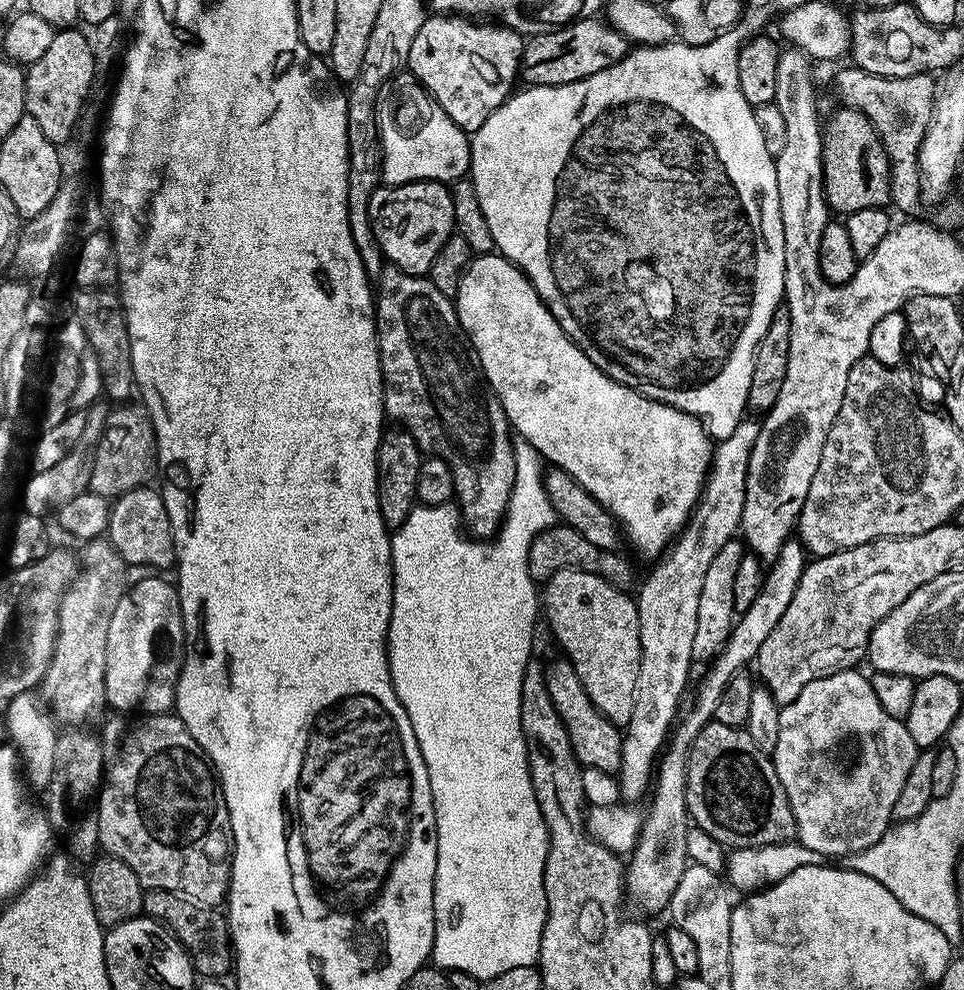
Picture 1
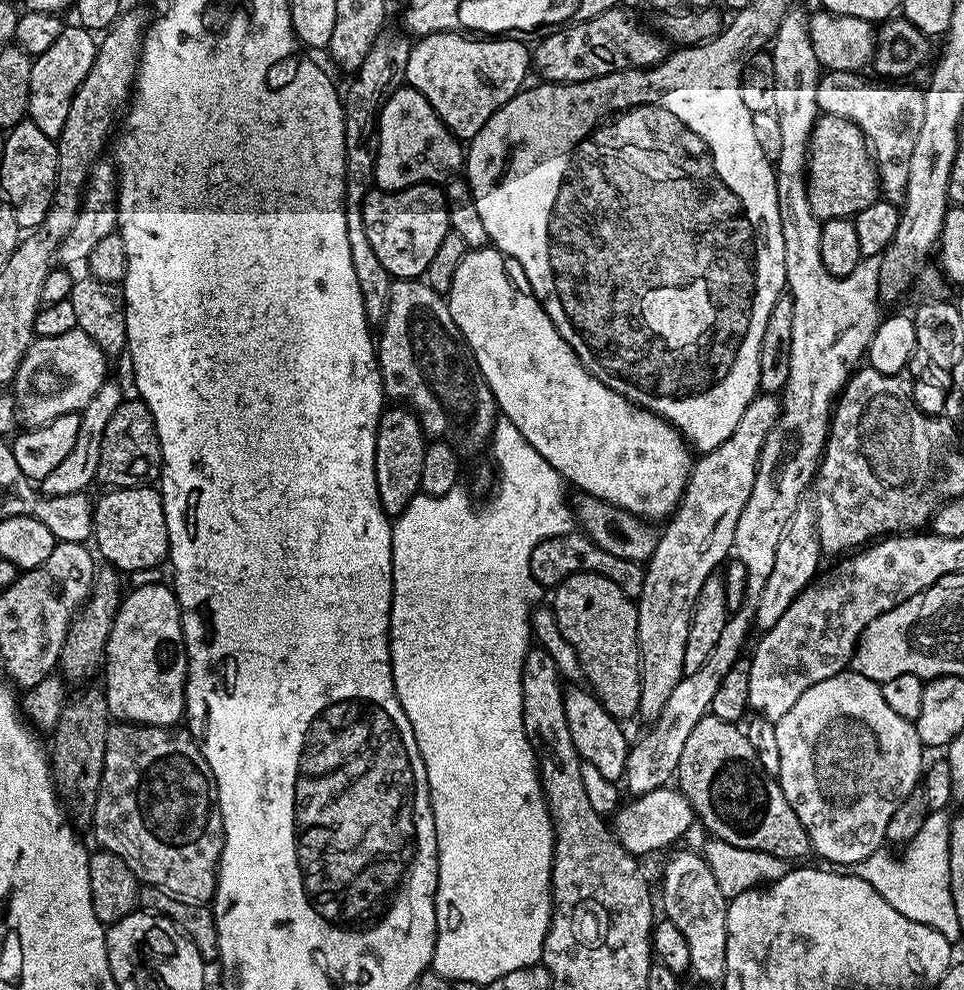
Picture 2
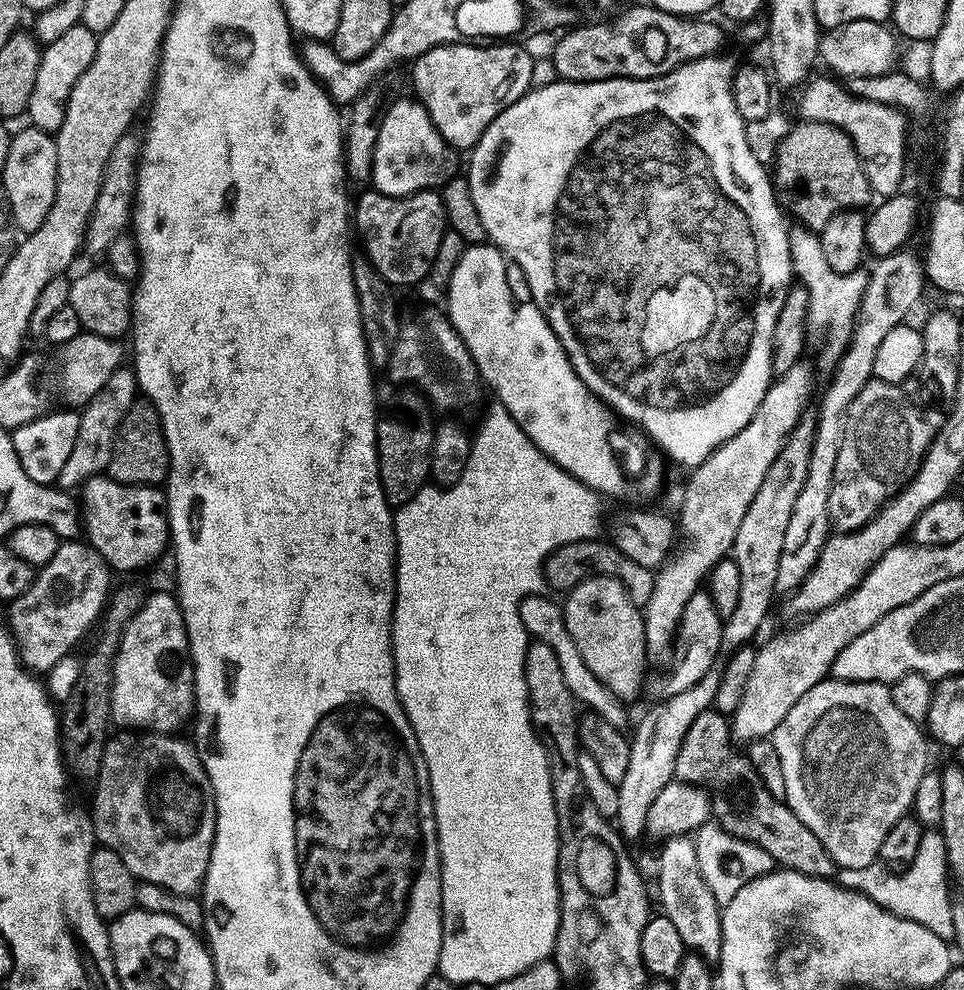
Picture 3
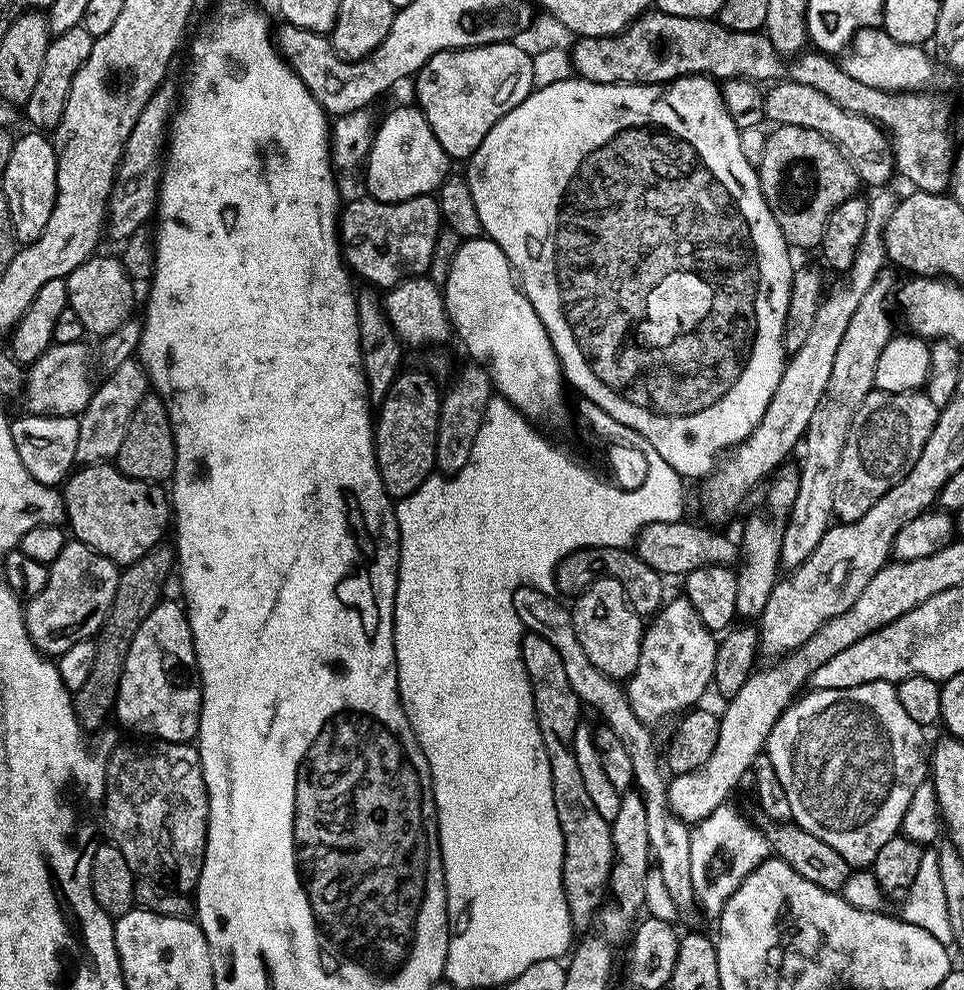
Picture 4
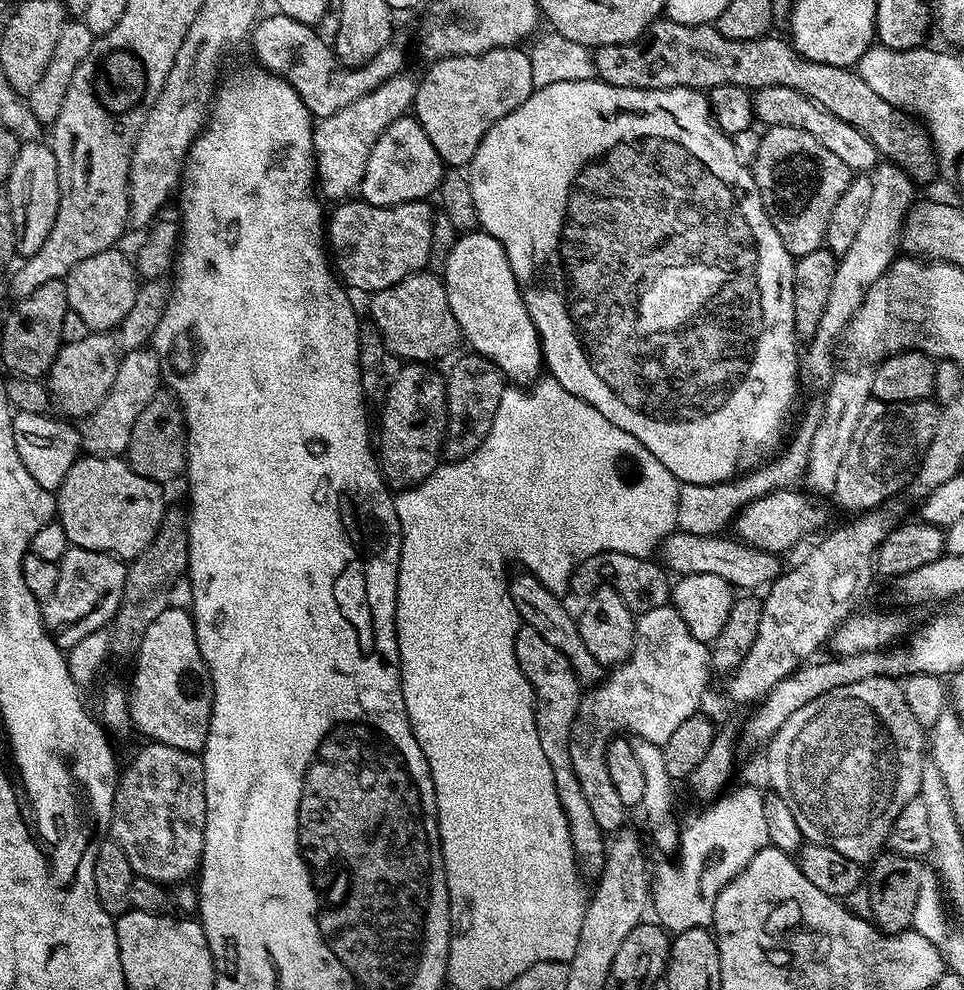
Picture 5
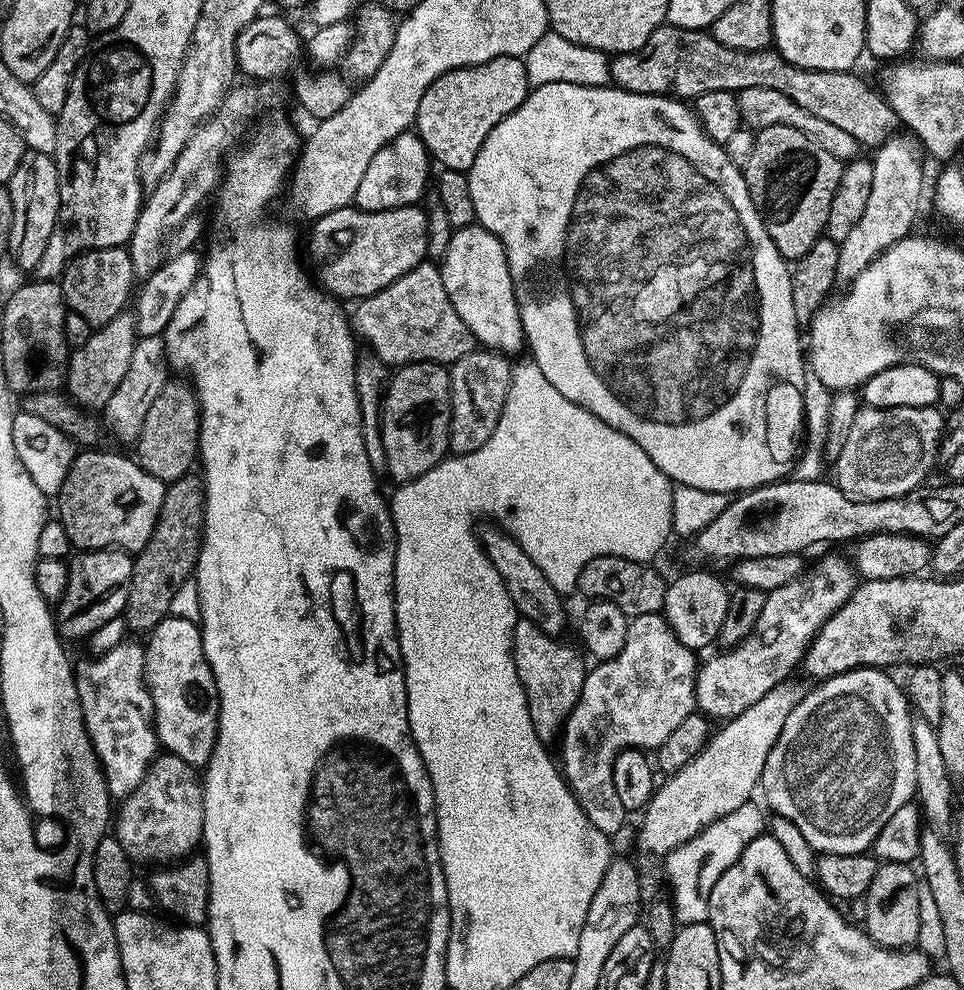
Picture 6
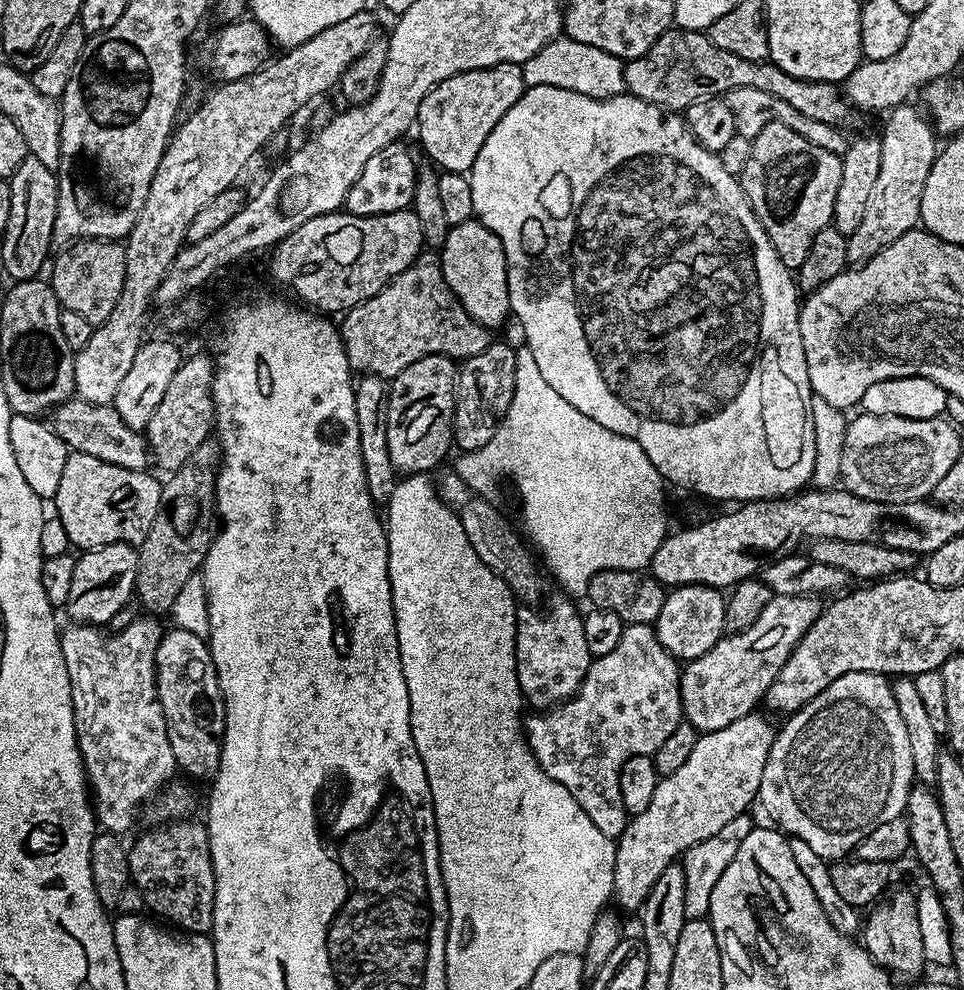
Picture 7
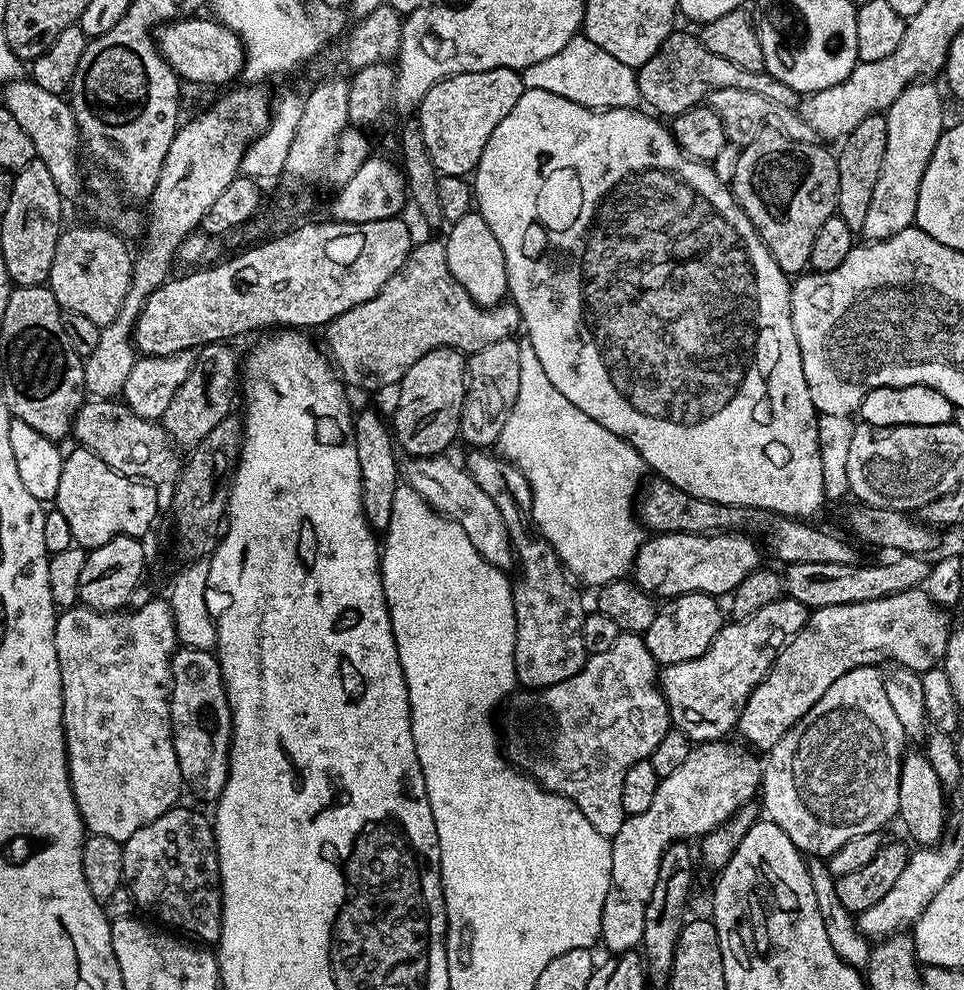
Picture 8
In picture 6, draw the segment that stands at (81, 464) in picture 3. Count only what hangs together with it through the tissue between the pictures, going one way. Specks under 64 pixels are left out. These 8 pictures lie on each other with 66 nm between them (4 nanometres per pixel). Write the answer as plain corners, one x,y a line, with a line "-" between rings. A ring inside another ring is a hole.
159,336
139,337
134,346
134,354
130,354
130,367
126,369
126,375
122,377
122,382
118,382
118,390
110,394
110,402
106,402
102,410
102,420
107,431
109,428
122,443
128,446
135,445
138,434
142,430
142,421
146,419
146,413
169,379
170,369
163,339

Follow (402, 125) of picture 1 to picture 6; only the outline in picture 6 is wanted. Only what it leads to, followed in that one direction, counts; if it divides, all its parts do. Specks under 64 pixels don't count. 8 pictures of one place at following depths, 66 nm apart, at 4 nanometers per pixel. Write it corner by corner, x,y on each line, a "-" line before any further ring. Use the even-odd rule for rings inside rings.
412,130
398,134
398,138
382,146
382,150
378,150
374,158
370,158
370,166
366,166
366,174
358,186
358,194
354,201
355,207
364,212
377,212
387,208
419,205
430,188
428,171
431,168
434,168
433,161
428,155
427,146
420,140
419,135

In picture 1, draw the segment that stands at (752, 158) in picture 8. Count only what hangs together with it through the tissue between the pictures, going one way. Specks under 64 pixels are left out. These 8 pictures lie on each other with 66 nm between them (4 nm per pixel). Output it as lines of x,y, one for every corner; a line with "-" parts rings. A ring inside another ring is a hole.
837,107
832,117
827,117
823,125
824,134
824,198
829,209
847,214
854,210
884,208
892,198
892,175
888,165
888,156
880,143
876,127
866,114
853,108

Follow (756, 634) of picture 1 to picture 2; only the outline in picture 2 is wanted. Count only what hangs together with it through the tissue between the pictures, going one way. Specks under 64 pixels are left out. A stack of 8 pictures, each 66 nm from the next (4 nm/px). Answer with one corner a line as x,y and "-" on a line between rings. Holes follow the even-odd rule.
801,502
798,510
790,518
786,530
782,530
782,538
778,538
778,551
774,557
774,567
770,578
766,582
766,587
762,589
762,594
758,598
756,607
755,627
760,630
767,630
790,610
790,602
798,598
809,584
817,579
816,571
820,568
820,539
816,529
816,509
811,503

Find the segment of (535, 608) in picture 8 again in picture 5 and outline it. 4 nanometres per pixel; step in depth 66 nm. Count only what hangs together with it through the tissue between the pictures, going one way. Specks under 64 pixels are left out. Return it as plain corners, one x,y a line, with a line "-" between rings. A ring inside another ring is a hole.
522,626
516,635
514,642
514,654
518,658
518,666
522,674
530,682
532,687
532,699
536,705
536,725
538,726
538,738
542,742
542,751
546,753
546,762
550,762
554,774
554,790
558,790
558,802
562,802
562,810
566,814
566,826
570,830
570,842
576,855
576,867
585,877
599,877
604,868
604,853
606,851
606,834
594,822
594,814
586,803
586,794
582,791
582,784
578,782
578,774
574,774
574,766
570,762
570,730
574,726
574,718
578,714
582,685
580,679
574,674
572,667
559,650
554,650
538,630

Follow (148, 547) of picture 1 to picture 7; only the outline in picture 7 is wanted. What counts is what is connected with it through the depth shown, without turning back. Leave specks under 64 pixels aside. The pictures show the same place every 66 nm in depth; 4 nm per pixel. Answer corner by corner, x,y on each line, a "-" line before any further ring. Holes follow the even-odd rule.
69,452
66,467
62,469
62,482
58,482
58,490
54,497
56,504
55,519
66,526
68,543
73,549
87,550
101,548
111,544
130,544
138,546
150,534
150,526
154,526
154,514
158,514
160,505
161,481
151,476
151,471
135,472
122,466
114,466
110,462
102,462
102,458
93,458
91,454

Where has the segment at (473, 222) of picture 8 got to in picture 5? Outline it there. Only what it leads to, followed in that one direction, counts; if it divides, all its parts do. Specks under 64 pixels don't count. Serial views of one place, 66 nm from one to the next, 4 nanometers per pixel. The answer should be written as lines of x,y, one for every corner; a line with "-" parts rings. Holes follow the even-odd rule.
473,230
463,233
454,250
450,250
442,279
448,305
463,339
472,347
469,349
475,355
485,356
513,385
533,383
542,372
540,335
520,296
520,285
516,283
504,247
489,232

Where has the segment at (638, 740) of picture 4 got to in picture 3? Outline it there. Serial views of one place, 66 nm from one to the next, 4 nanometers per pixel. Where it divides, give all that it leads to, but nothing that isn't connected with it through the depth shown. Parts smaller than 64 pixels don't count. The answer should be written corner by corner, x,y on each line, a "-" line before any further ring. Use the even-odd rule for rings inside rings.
537,594
528,596
520,604
520,617
522,618
522,626
527,630
529,637
538,642
546,642
546,646
550,646
550,650
554,650
554,655
558,657
558,667
562,670
562,679
566,682
566,686
570,686
570,694
576,699
577,705
586,707
595,715
601,716
606,722
610,722
615,728
623,729
624,723
628,720
628,712
625,701
619,700
610,690
606,690
606,686
602,686
602,682
598,682
597,676
590,670
590,666
586,666
586,661
582,658
582,653
578,650
578,646
574,646
574,638
570,638
570,630
566,630
566,622
564,621
564,609
559,603
556,604
551,600
551,595
543,596
-
691,835
670,836
660,848
660,869
656,872
656,888
660,891
662,915
674,922
685,949
707,962
719,961
722,950
722,905
710,894
702,870
698,870
698,850

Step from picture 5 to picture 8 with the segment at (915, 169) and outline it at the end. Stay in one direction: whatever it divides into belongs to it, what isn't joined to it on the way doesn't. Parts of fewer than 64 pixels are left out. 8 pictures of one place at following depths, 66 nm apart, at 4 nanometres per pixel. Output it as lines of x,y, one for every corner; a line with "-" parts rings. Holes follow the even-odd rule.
673,30
662,42
658,54
650,58
636,73
640,100
653,113
664,118
671,118
682,114
686,110
695,108
714,90
726,90
737,88
738,90
751,90
753,94
762,94
762,98
770,98
770,102
778,102
785,106
791,105
794,94
790,86
778,82
769,72
755,72
754,70
742,70
742,66
734,66
727,58
718,58
718,54
706,50
706,46
700,40
699,35

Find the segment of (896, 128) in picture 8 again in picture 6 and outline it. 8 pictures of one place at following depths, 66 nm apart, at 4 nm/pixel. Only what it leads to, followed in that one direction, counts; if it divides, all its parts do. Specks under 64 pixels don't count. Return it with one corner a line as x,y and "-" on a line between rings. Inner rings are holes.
893,135
891,140
881,144
871,157
874,182
870,185
870,199
866,201
866,210
862,218
858,218
854,230
850,230
845,240
839,241
837,281
852,281
866,270
866,266
890,250
890,246
913,231
912,223
920,212
920,199
924,196
924,168
920,165
922,152
907,135
900,135

